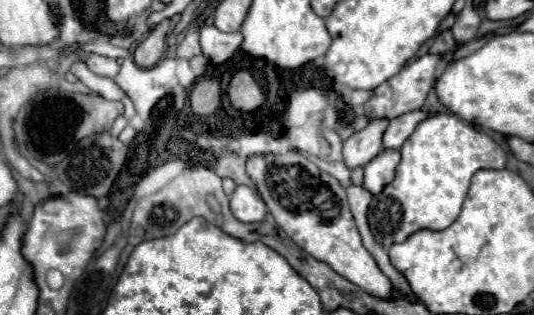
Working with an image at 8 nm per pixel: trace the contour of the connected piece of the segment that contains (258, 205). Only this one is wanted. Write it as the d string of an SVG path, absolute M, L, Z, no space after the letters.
M237 186L231 194L231 212L241 222L261 222L267 214L267 206L257 190L249 186Z

